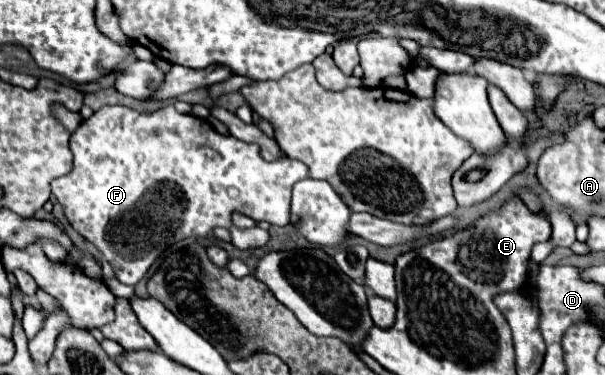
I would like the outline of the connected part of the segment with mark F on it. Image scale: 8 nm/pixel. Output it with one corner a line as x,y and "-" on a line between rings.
105,105
99,111
95,111
89,119
81,121
77,131
69,139
69,147
71,147
71,153
73,153
73,169
65,177
59,177
59,179
51,181
51,193
63,205
63,211
65,211
69,223
73,225
73,229
77,233
81,233
87,241
91,241
101,251
101,255
111,263
113,271
117,273
117,279
121,283
125,283
125,285
135,285
139,279
143,279
145,273
149,271
149,267
173,243
177,243
181,239
187,239
187,237
211,239
213,231
217,227
231,229
233,227
233,223
231,223
231,215
233,213
243,213
243,215
247,215
247,217
251,217
255,221
267,221
267,223
273,223
273,225
287,225
289,223
291,187
297,181
309,177
309,171
307,171
307,167
303,163
299,163
295,159
289,159
289,157
281,157
281,159
269,163
269,161
265,161
259,155
259,147
251,147
251,143
243,143
243,141
235,139
233,135
225,137
225,135
217,133
209,121
193,117
193,115
183,115
173,105
165,105
165,107
157,109
157,111
145,111
145,113
139,113
139,111
135,111
131,107
125,107
125,105

